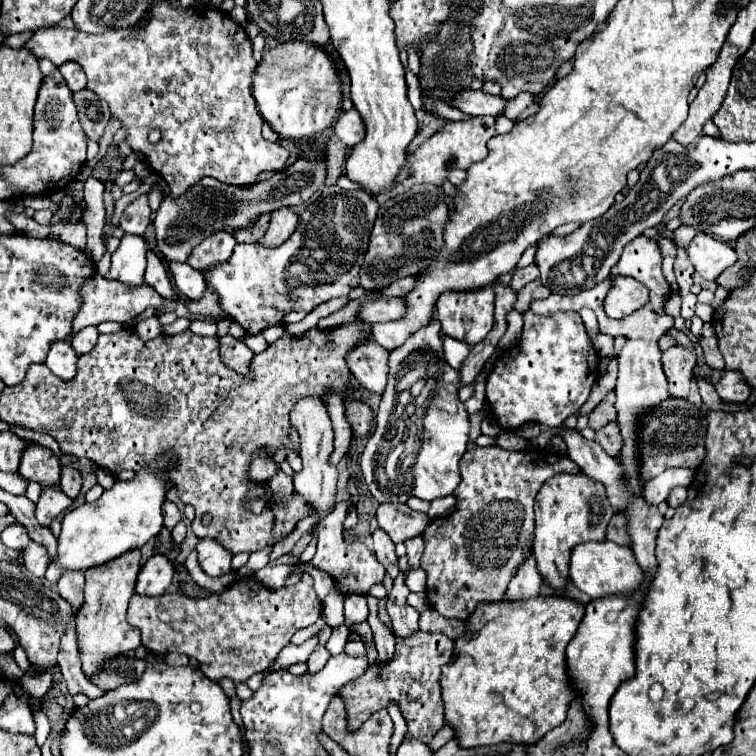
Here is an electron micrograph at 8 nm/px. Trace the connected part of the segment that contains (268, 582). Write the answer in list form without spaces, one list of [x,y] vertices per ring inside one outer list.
[[[302,561],[290,563],[290,565],[268,565],[260,571],[256,571],[256,579],[266,585],[268,589],[280,589],[286,585],[286,579],[294,573],[296,567],[302,567]]]

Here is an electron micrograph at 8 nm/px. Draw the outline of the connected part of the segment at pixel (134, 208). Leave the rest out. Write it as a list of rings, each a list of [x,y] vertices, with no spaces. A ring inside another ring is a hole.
[[[142,193],[138,199],[134,199],[122,213],[120,229],[126,233],[142,235],[146,225],[150,223],[150,207],[148,207],[148,195]]]

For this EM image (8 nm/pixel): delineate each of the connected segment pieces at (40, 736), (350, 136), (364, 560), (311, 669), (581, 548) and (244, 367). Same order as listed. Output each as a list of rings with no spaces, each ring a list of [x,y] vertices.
[[[42,710],[34,716],[34,720],[36,724],[35,739],[36,743],[38,743],[38,746],[41,748],[48,738],[51,725],[48,721],[47,715]]]
[[[354,107],[350,111],[340,113],[340,117],[334,125],[334,133],[348,147],[352,147],[364,139],[364,123],[362,123],[362,117],[358,115],[358,111]]]
[[[346,499],[346,501],[340,501],[336,505],[336,509],[316,525],[316,535],[318,535],[318,551],[314,555],[314,559],[310,561],[312,567],[318,567],[322,571],[328,571],[336,583],[338,583],[338,589],[342,593],[362,593],[366,595],[370,585],[374,583],[380,583],[384,579],[384,567],[378,563],[376,556],[364,543],[360,541],[344,541],[342,537],[342,529],[344,529],[344,519],[346,519],[346,513],[348,513],[348,507],[352,505],[352,499]]]
[[[318,645],[308,657],[308,673],[318,673],[328,659],[330,659],[330,651],[324,645]]]
[[[592,541],[592,543],[580,543],[572,549],[568,577],[580,591],[596,599],[596,597],[606,597],[614,593],[630,593],[642,581],[642,571],[630,547],[624,547],[612,541]]]
[[[224,335],[220,337],[220,359],[226,367],[234,369],[236,373],[246,375],[248,373],[248,363],[254,357],[254,353],[236,337]]]

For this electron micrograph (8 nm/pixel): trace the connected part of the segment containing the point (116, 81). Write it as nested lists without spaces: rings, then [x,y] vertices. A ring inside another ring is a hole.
[[[156,3],[148,25],[142,29],[116,29],[102,35],[86,35],[78,29],[62,29],[56,25],[38,29],[24,49],[34,57],[50,59],[54,65],[62,65],[64,61],[80,63],[88,77],[88,89],[108,101],[112,115],[128,129],[126,141],[132,149],[144,153],[146,161],[166,179],[174,195],[182,195],[204,175],[232,185],[250,185],[256,183],[260,171],[280,171],[290,157],[284,147],[262,137],[262,117],[252,95],[252,77],[258,63],[252,57],[252,45],[244,29],[222,9],[214,11],[204,3],[190,9]],[[154,129],[162,133],[158,143],[148,141],[148,133]]]

